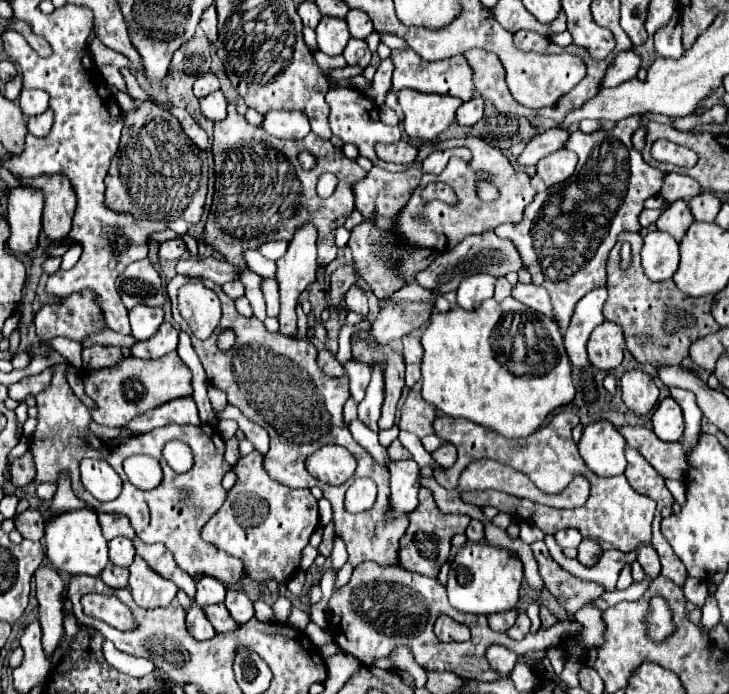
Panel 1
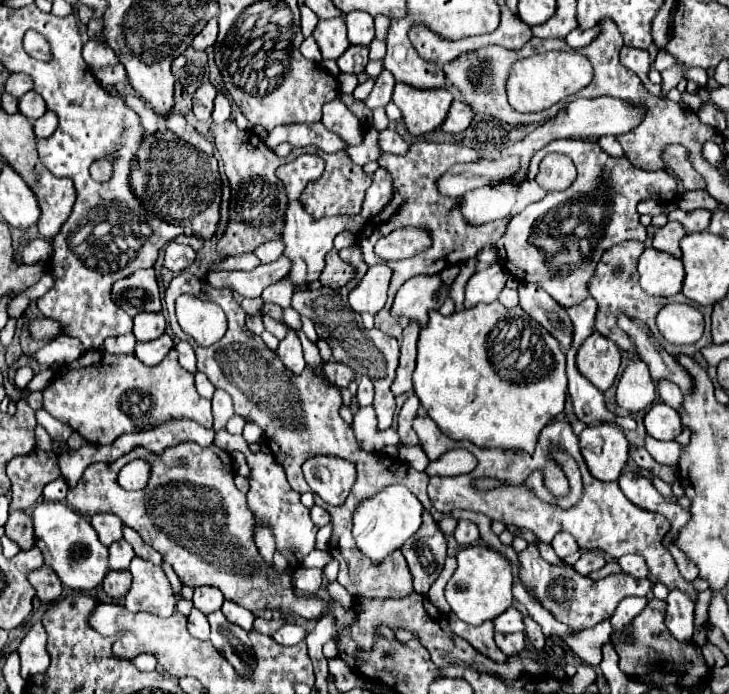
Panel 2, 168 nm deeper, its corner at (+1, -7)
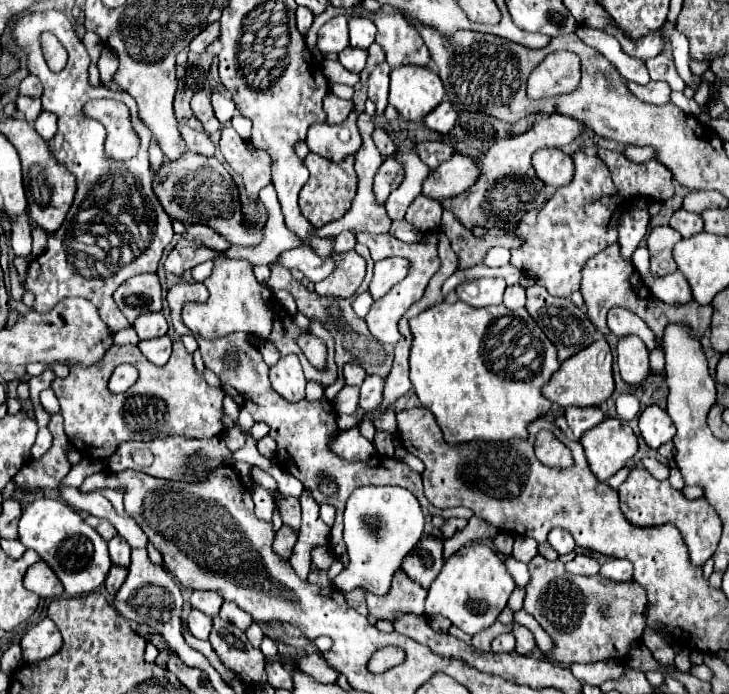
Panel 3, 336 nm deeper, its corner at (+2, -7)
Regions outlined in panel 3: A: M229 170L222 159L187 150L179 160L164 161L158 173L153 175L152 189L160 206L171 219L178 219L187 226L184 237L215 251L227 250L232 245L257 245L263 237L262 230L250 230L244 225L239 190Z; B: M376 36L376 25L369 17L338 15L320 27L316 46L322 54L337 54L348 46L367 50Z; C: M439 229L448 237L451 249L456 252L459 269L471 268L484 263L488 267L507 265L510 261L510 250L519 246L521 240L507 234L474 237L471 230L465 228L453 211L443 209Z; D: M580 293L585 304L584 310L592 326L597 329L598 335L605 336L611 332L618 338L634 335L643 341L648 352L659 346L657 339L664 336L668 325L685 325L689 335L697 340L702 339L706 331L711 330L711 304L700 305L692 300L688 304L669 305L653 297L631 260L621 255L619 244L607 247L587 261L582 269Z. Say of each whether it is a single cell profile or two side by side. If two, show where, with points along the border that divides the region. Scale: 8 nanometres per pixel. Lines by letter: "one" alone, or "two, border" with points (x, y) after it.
A: two, border (187, 226), (196, 223), (206, 225), (217, 232), (230, 245)
B: two, border (349, 16), (347, 25), (350, 45)
C: two, border (509, 250), (501, 245), (490, 246), (483, 256), (483, 262)
D: two, border (611, 331), (606, 324), (606, 313), (613, 306), (621, 306), (634, 312), (657, 338)

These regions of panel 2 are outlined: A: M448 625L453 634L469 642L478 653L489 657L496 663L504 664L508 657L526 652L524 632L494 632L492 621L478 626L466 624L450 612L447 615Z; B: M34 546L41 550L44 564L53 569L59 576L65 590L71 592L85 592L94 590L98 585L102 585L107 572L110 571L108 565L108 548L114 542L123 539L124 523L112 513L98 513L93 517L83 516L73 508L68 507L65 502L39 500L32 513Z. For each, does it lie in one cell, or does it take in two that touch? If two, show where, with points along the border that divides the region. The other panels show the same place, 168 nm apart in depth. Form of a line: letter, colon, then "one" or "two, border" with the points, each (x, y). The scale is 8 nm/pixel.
A: two, border (494, 632), (494, 643), (508, 656)
B: two, border (90, 518), (89, 522), (99, 540), (108, 547)

